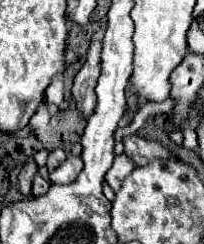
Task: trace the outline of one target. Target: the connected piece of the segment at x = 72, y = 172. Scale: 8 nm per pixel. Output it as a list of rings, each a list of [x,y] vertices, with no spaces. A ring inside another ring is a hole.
[[[68,155],[68,159],[54,173],[50,173],[52,183],[72,183],[72,181],[76,181],[82,165],[84,165],[84,161],[80,161],[80,157]]]

